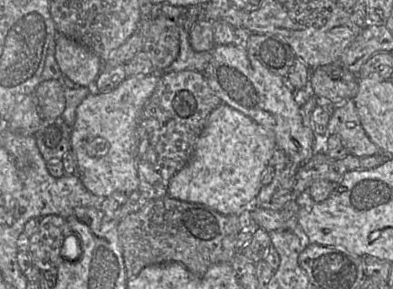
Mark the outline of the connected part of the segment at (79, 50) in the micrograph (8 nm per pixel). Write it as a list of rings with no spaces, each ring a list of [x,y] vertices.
[[[59,34],[55,58],[63,75],[82,87],[94,87],[103,61],[93,51],[71,38]]]

